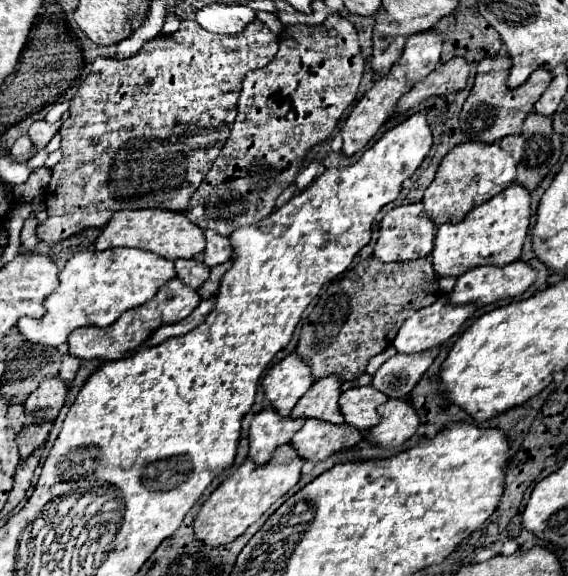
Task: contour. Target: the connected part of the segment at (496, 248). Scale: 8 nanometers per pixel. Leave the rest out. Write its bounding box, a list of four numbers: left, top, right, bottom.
[431,186,529,276]

